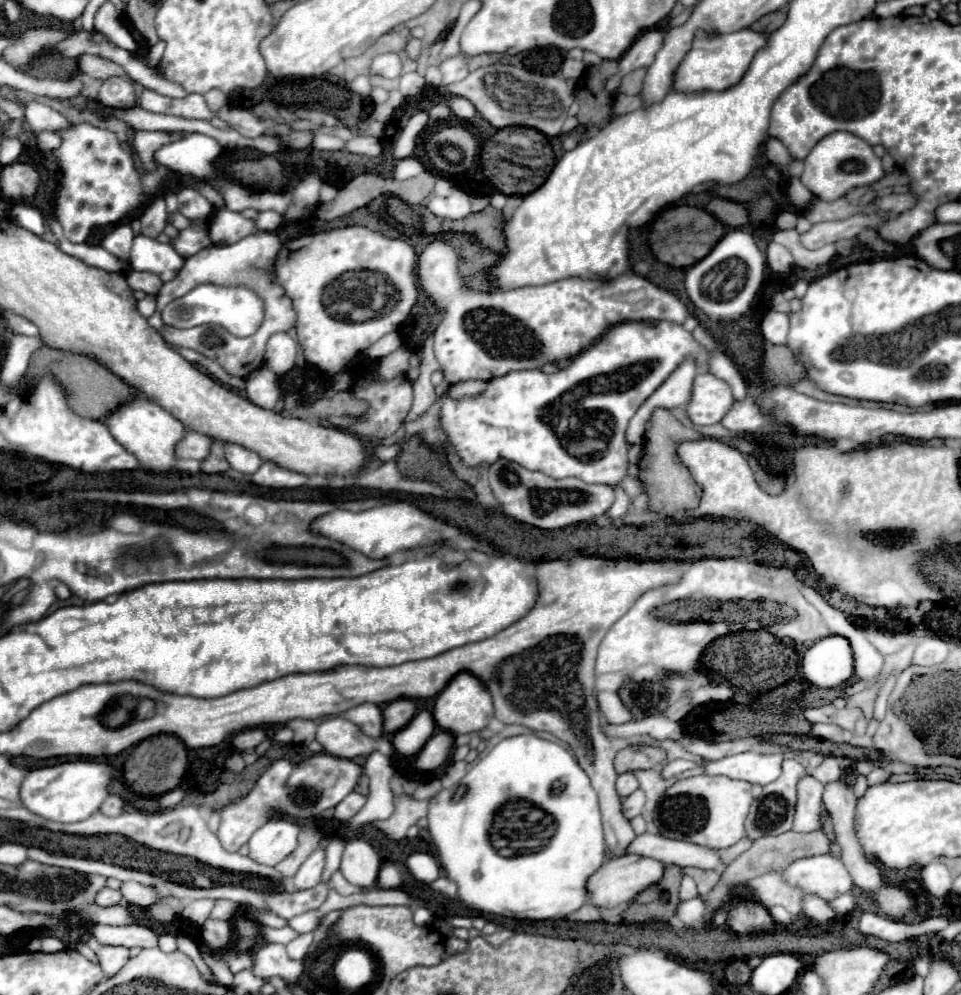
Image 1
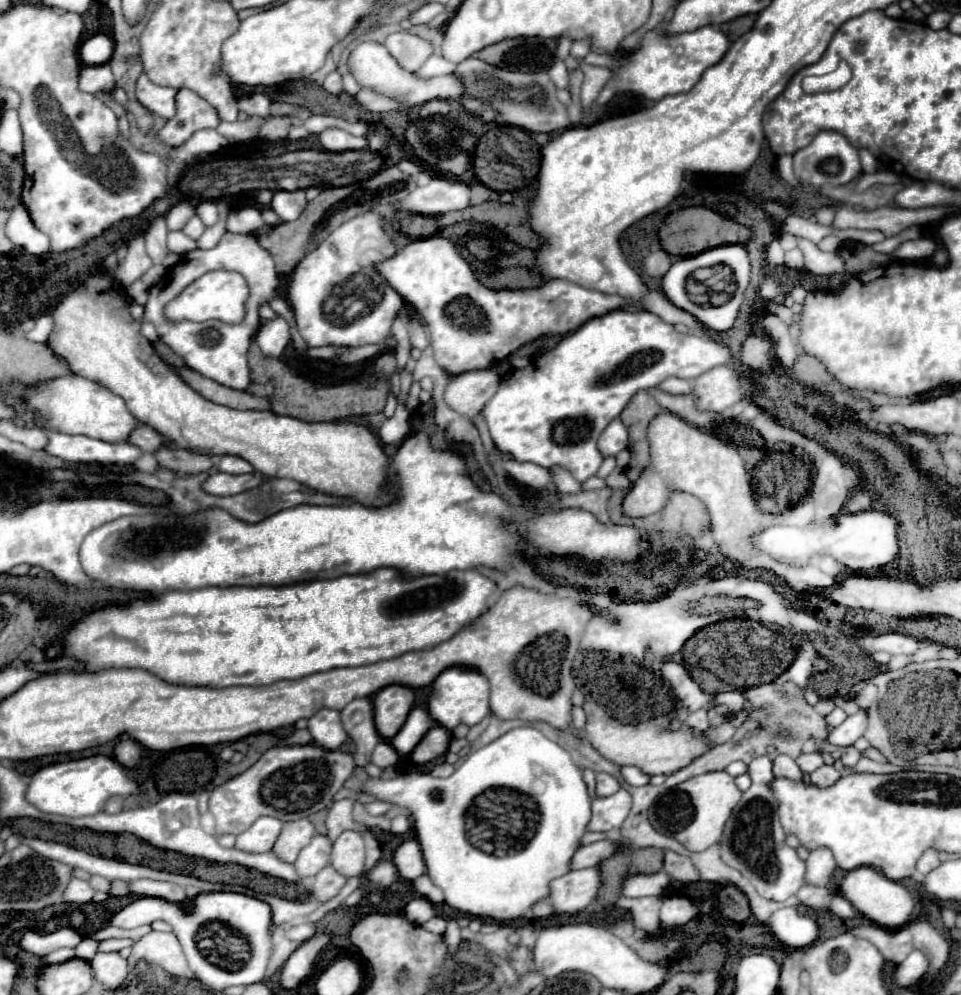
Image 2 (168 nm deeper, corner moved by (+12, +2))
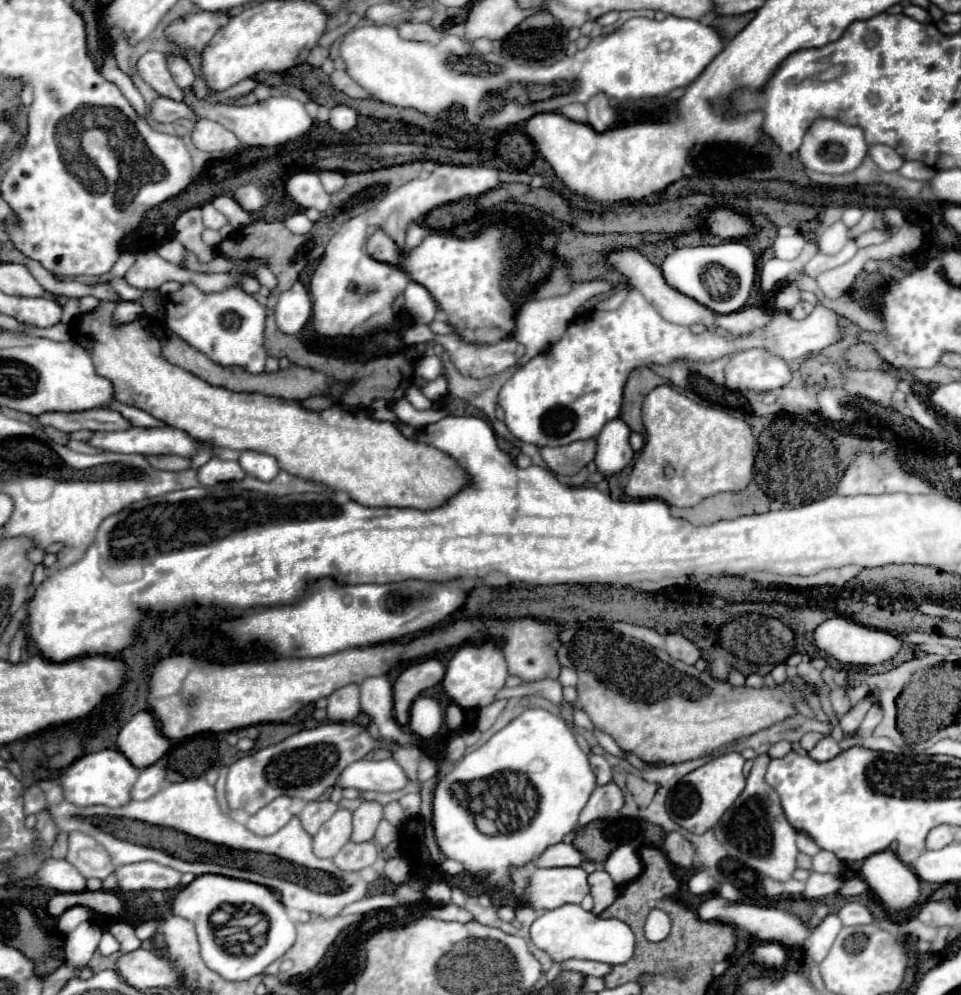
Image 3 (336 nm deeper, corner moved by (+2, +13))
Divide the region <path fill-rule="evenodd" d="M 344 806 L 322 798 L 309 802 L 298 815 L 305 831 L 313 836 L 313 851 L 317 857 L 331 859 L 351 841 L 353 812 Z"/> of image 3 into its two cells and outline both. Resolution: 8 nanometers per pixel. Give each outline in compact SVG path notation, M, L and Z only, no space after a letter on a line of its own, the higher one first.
M322 798L309 802L308 807L306 807L298 817L305 831L307 831L310 836L314 836L324 822L328 821L328 819L336 813L339 806L339 804L333 803L333 801L324 801Z
M339 806L336 813L324 822L320 830L313 836L313 851L317 857L331 859L351 841L353 831L352 809Z

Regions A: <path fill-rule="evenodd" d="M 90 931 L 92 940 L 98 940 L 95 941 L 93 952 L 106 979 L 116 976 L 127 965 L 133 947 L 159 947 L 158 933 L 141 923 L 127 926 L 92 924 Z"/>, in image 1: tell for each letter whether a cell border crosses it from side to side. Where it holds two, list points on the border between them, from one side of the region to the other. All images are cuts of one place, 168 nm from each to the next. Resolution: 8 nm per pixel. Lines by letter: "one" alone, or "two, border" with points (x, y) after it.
A: two, border (96, 944), (125, 946), (130, 949)

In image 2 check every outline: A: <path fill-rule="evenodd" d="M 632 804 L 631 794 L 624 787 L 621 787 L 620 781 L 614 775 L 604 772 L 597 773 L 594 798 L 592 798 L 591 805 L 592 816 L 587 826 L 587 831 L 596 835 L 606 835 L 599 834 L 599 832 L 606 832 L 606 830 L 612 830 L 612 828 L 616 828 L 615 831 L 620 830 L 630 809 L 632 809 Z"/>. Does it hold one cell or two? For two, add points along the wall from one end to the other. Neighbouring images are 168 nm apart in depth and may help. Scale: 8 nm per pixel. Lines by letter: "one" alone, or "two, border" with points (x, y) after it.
A: two, border (621, 789), (607, 796), (594, 796)

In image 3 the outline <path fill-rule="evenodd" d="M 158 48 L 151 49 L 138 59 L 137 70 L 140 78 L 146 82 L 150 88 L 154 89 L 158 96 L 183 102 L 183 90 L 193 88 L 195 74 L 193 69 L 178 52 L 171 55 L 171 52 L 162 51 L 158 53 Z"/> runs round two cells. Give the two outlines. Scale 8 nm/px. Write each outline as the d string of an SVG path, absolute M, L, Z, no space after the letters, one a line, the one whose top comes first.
M158 48L151 49L138 59L137 70L140 78L158 96L183 102L183 90L174 82L166 63L166 51L158 53Z
M166 52L166 63L174 82L181 90L193 88L195 83L195 74L193 69L178 52L176 55L171 55L171 52Z

